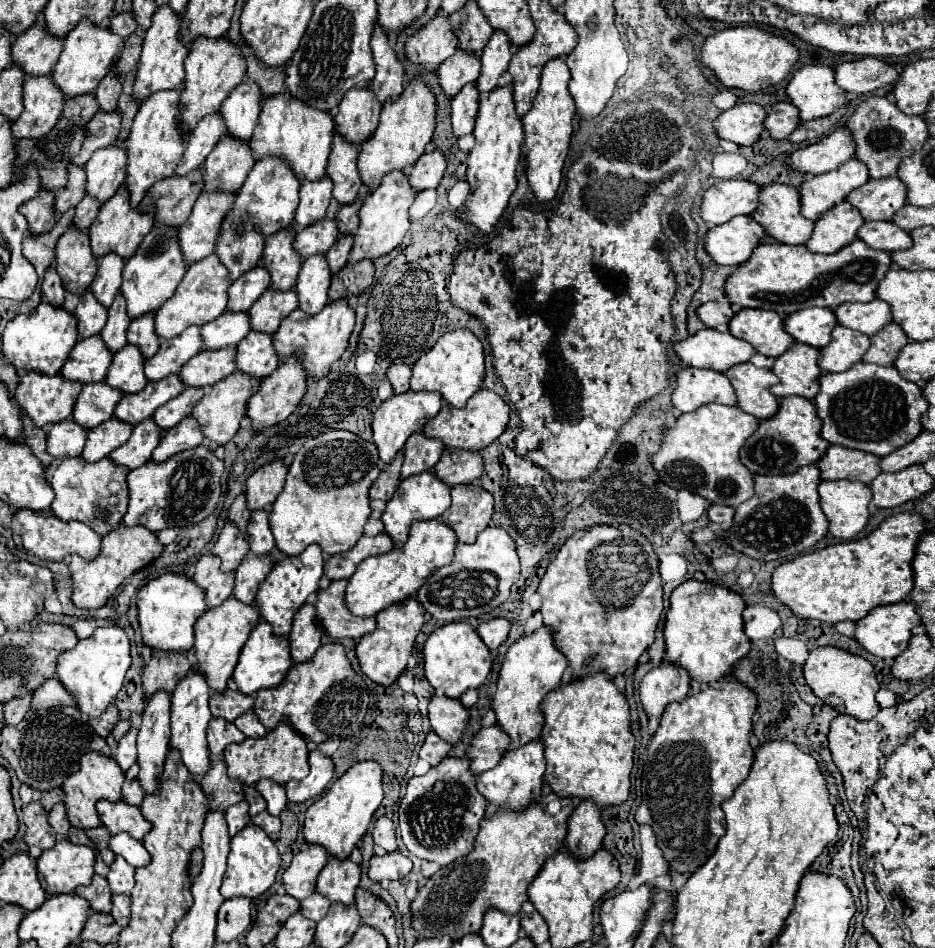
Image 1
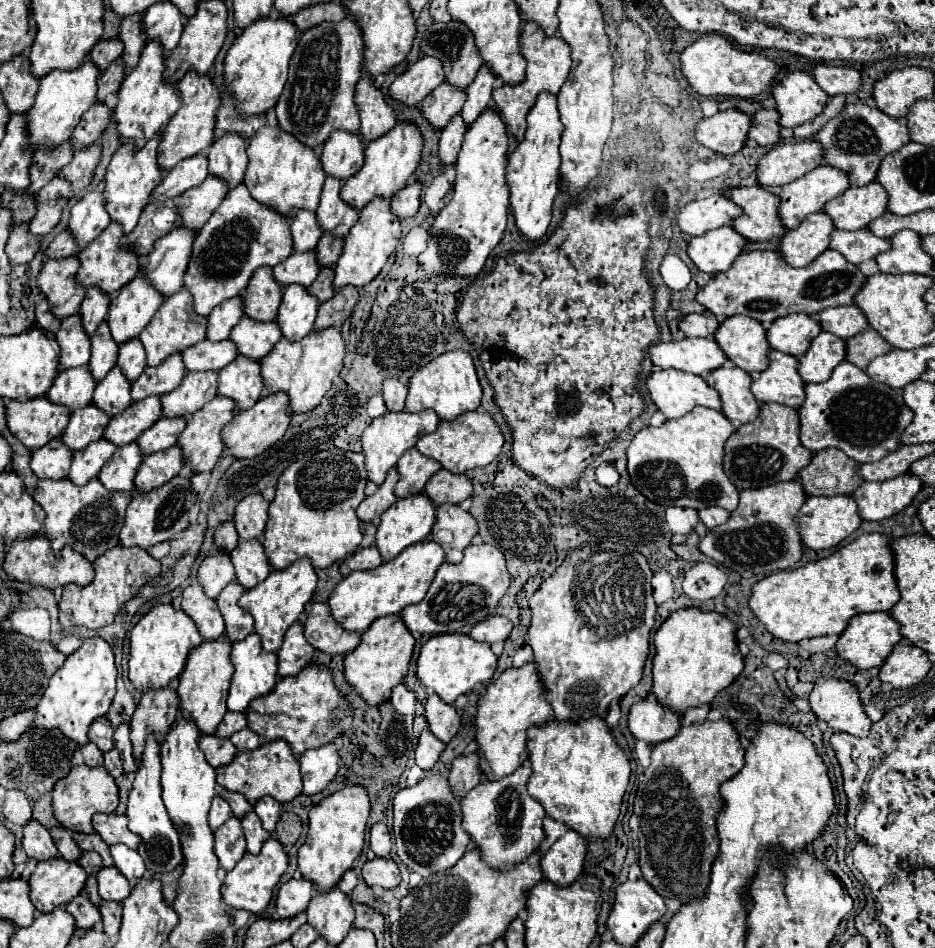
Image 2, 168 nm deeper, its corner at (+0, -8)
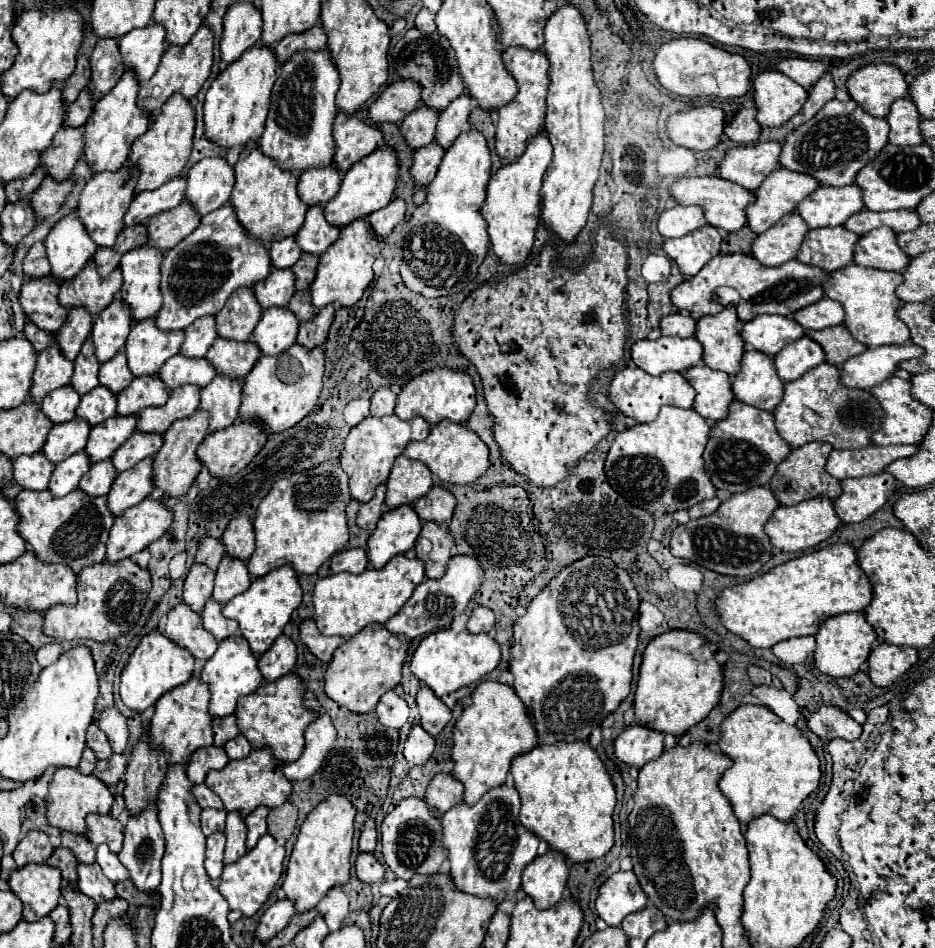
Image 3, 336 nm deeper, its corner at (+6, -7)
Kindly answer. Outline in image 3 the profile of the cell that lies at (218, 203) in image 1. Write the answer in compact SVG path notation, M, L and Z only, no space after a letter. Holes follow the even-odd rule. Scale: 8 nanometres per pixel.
M141 245L121 257L121 299L131 303L133 319L153 317L161 309L161 263L163 251Z

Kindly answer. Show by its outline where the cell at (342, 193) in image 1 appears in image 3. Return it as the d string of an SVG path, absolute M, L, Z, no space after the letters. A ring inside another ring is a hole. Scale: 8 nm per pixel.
M311 205L301 231L297 233L297 243L303 251L321 255L331 243L337 241L341 227L331 225L323 215L323 205Z

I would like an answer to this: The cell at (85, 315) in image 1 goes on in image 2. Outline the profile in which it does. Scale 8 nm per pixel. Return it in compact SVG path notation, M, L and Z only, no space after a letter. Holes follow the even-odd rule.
M69 316L61 322L59 332L55 334L55 340L59 342L61 354L59 354L59 372L67 368L85 366L91 356L91 342L89 336L83 332L83 324L79 316Z

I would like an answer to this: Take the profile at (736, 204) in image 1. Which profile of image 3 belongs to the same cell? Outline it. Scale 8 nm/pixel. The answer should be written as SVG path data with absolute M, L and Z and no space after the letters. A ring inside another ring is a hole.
M675 205L659 215L659 233L663 237L683 237L705 225L705 211L695 205Z

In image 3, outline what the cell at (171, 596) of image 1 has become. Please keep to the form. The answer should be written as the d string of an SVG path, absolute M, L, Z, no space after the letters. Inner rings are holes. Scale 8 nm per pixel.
M153 629L151 633L147 633L145 637L139 639L137 647L133 649L133 653L129 655L123 673L121 673L121 699L123 703L133 709L133 711L145 711L147 707L155 705L157 699L165 693L171 691L179 685L183 685L195 671L195 659L193 655L177 645L175 641L171 641L167 635L163 635L159 629Z

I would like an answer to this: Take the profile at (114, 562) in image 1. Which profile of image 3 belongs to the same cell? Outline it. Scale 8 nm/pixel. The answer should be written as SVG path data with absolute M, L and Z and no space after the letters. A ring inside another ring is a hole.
M131 559L121 561L101 561L85 567L85 571L77 577L79 601L77 605L55 605L45 611L43 633L51 635L59 641L67 639L95 639L109 641L123 633L127 633L139 619L145 595L151 587L151 575L147 569L141 569Z

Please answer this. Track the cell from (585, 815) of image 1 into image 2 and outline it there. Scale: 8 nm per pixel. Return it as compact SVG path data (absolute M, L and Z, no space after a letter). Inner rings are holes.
M567 830L543 856L541 856L541 872L543 878L553 882L555 886L573 884L583 872L583 860L587 854L587 840L579 838L577 832Z

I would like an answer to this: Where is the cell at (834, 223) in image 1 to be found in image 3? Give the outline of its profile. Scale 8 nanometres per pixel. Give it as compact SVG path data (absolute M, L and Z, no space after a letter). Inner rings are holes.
M789 213L781 223L775 223L769 231L761 233L753 243L753 255L763 265L783 265L797 257L809 225L799 213Z

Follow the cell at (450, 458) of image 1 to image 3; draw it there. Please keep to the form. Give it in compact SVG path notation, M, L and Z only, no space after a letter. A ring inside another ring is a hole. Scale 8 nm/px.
M433 485L427 495L419 497L413 505L417 515L423 521L437 521L437 523L447 523L453 515L457 499L451 495L449 489L441 485Z

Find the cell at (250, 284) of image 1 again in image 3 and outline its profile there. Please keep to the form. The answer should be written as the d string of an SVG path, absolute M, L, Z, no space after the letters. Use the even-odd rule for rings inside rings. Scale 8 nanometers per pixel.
M205 315L197 319L197 323L191 323L185 329L185 343L181 347L181 353L187 357L203 357L213 341L217 339L217 321L213 315Z

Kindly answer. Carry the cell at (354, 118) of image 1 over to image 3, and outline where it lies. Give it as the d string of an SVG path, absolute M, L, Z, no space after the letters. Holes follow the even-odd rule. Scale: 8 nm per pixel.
M335 163L325 167L309 167L299 175L299 195L307 203L327 203L337 195L343 181L343 173Z

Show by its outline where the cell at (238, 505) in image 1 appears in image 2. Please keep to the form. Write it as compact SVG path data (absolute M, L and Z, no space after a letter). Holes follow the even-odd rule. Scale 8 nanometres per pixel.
M223 522L217 530L215 530L215 546L217 546L217 550L221 550L221 552L231 552L235 546L237 546L237 542L239 542L239 536L237 536L237 532L235 532L235 526L233 526L233 522Z

